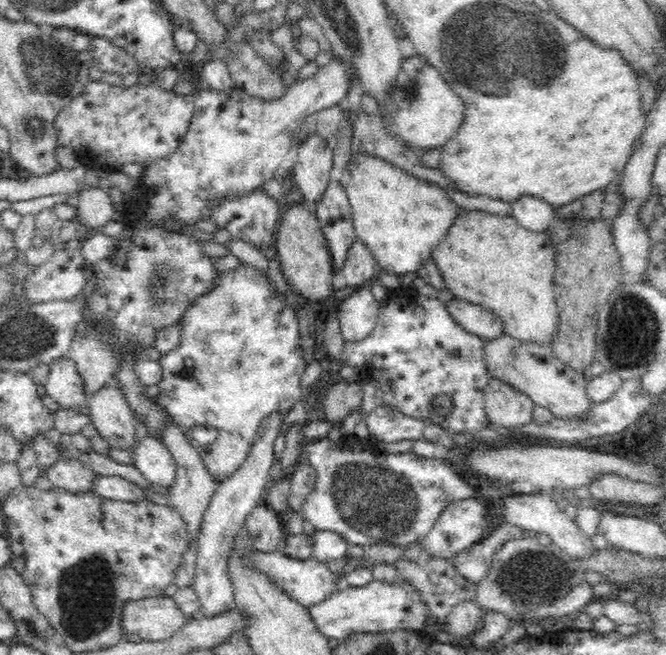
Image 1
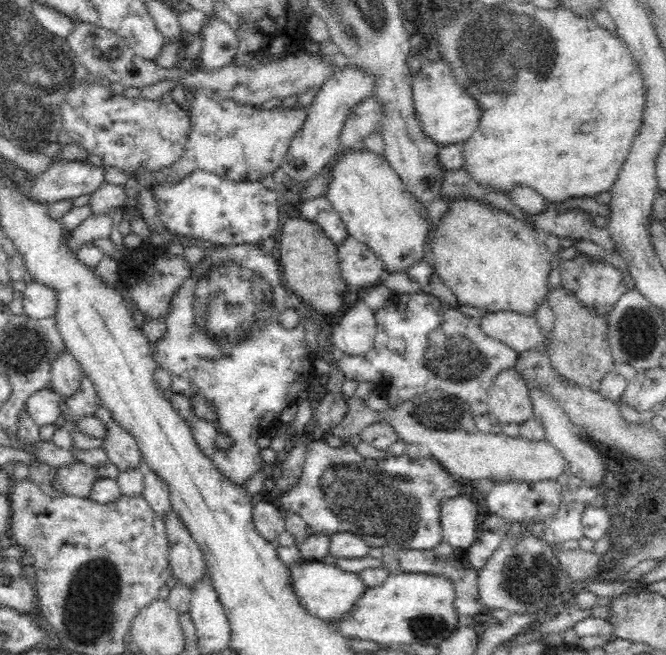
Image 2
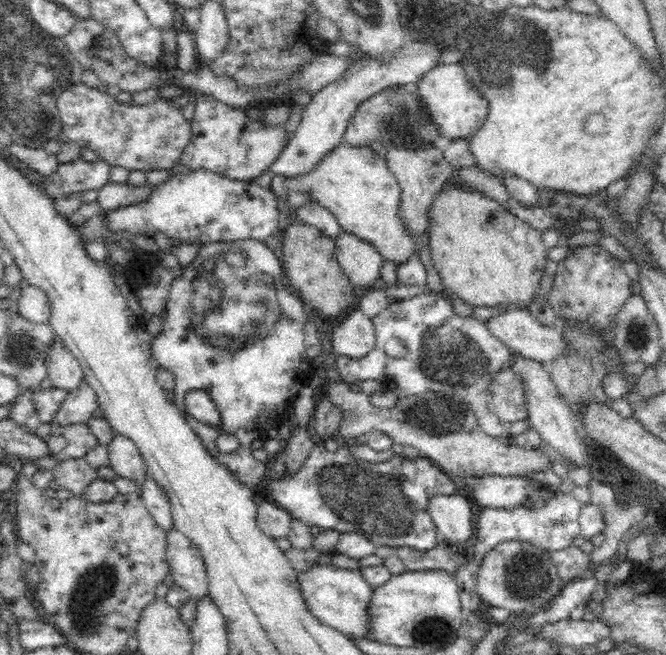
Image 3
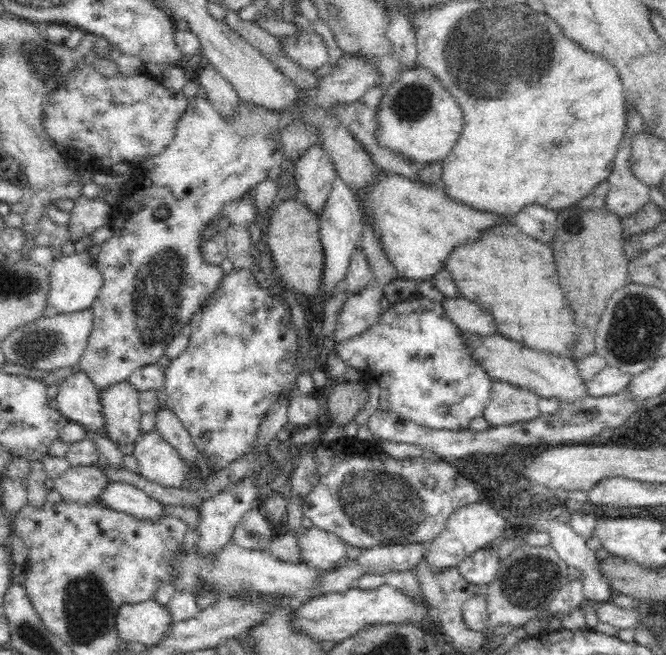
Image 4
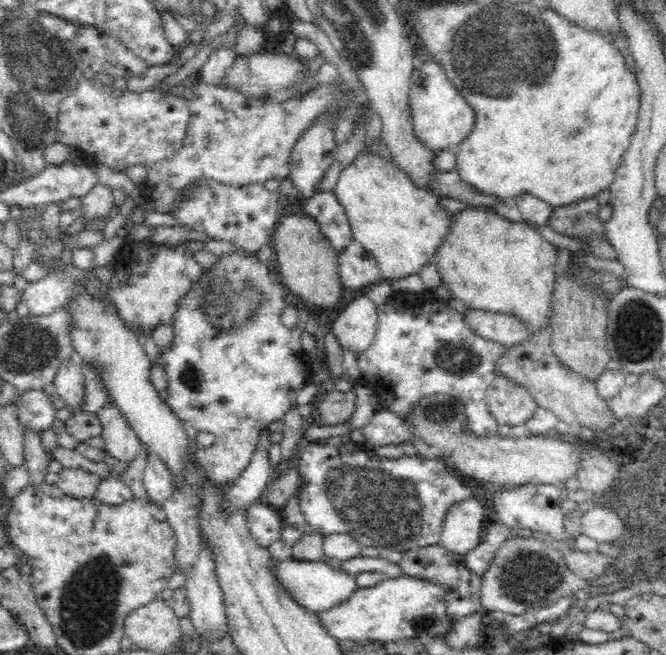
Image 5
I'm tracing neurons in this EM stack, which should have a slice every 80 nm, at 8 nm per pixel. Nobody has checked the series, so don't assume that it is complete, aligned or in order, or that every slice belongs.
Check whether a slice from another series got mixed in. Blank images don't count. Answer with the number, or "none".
none

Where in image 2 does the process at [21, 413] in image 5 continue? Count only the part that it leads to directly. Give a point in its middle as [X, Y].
[45, 406]

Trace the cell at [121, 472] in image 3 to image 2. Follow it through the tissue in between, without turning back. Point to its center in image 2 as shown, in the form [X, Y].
[122, 450]

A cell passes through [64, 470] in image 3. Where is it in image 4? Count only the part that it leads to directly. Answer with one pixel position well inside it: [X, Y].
[80, 485]

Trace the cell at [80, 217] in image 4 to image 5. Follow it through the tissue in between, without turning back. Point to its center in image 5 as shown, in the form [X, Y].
[97, 205]

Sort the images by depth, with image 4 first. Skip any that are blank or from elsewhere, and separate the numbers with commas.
4, 1, 5, 2, 3

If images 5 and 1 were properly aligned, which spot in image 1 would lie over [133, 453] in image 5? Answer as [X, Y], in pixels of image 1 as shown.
[127, 446]

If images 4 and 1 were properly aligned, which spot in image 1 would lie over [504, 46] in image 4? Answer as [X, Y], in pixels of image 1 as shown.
[506, 44]

